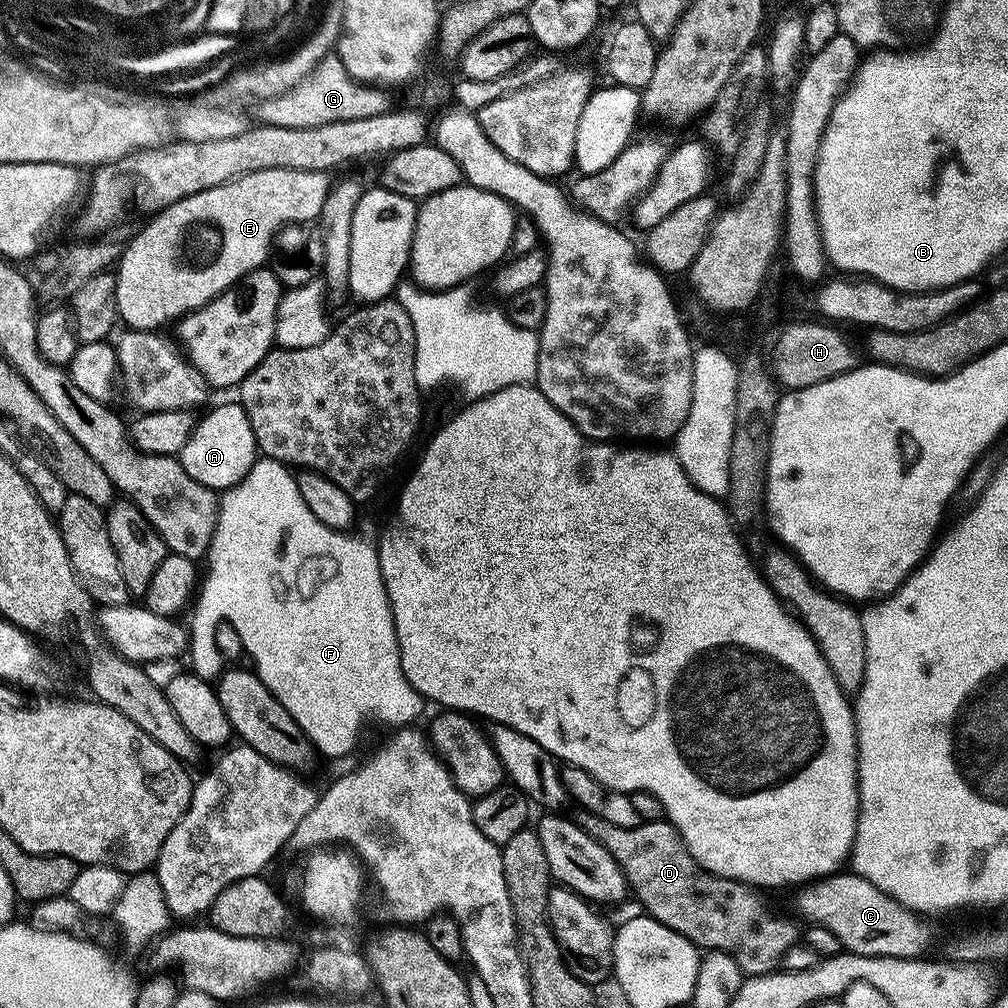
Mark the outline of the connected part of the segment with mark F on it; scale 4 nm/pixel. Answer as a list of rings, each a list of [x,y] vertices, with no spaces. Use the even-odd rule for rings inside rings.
[[[260,458],[250,470],[249,474],[239,485],[223,493],[220,500],[220,521],[216,524],[216,536],[212,539],[212,547],[206,557],[207,563],[212,563],[208,568],[208,581],[203,581],[202,591],[194,604],[194,611],[191,613],[192,624],[190,623],[191,651],[192,658],[191,671],[203,680],[217,681],[226,668],[226,661],[220,652],[217,642],[217,634],[223,623],[228,623],[242,638],[245,653],[256,665],[254,671],[260,680],[286,706],[286,714],[298,725],[306,735],[308,740],[321,757],[328,760],[340,760],[343,756],[348,756],[360,744],[360,735],[364,732],[367,724],[385,724],[391,730],[407,728],[417,723],[416,719],[424,712],[426,701],[424,697],[410,686],[406,674],[402,670],[402,658],[400,657],[400,643],[396,633],[396,619],[392,613],[392,603],[386,590],[386,582],[382,574],[380,557],[377,549],[372,548],[364,540],[352,536],[348,532],[336,532],[330,526],[322,526],[314,514],[310,514],[310,506],[302,502],[302,494],[298,490],[298,482],[293,469],[286,464],[280,464],[276,460]]]

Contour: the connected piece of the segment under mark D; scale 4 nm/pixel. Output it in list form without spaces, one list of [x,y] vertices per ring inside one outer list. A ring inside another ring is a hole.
[[[580,810],[575,813],[574,819],[577,824],[579,824],[580,829],[582,829],[586,834],[590,834],[590,838],[594,838],[598,843],[602,845],[606,850],[610,850],[610,854],[614,858],[614,862],[618,862],[618,866],[626,874],[628,879],[628,887],[640,899],[640,904],[645,913],[651,916],[652,919],[657,920],[662,926],[666,926],[670,930],[674,930],[678,934],[682,934],[690,941],[692,944],[696,945],[697,949],[707,950],[708,952],[725,952],[730,958],[736,960],[738,966],[741,968],[745,977],[751,978],[754,976],[766,976],[775,971],[777,971],[778,965],[784,959],[784,953],[788,951],[788,947],[784,944],[778,943],[778,938],[776,937],[777,930],[785,927],[786,920],[782,917],[776,917],[775,914],[768,909],[768,904],[763,900],[761,893],[757,889],[747,885],[739,884],[737,880],[724,880],[721,876],[716,876],[712,872],[707,872],[700,865],[699,862],[694,858],[694,854],[690,854],[690,850],[686,846],[686,842],[682,838],[682,834],[674,827],[674,825],[669,824],[667,819],[654,822],[653,824],[643,823],[636,827],[634,830],[622,830],[622,826],[610,826],[610,822],[602,822],[602,818],[597,816],[591,816],[588,812]]]

